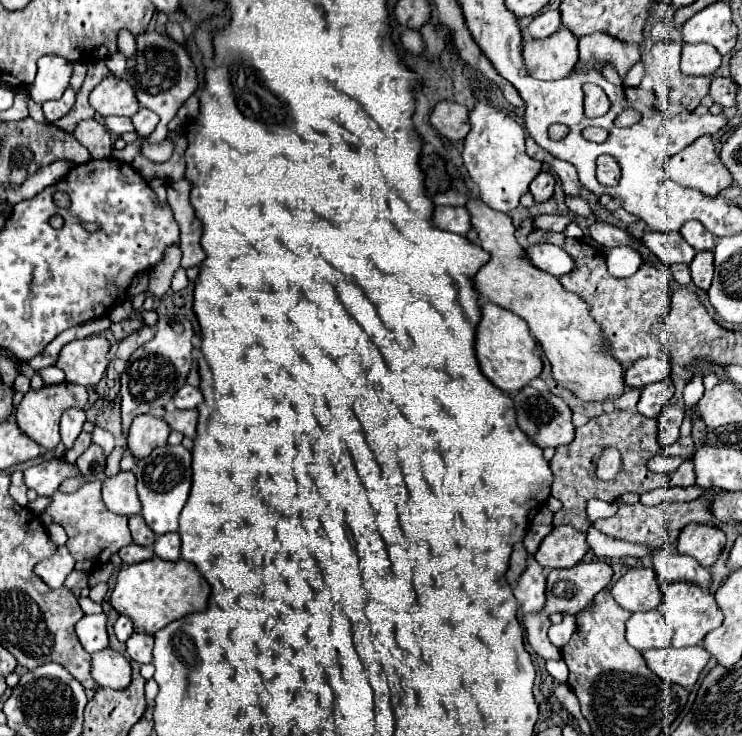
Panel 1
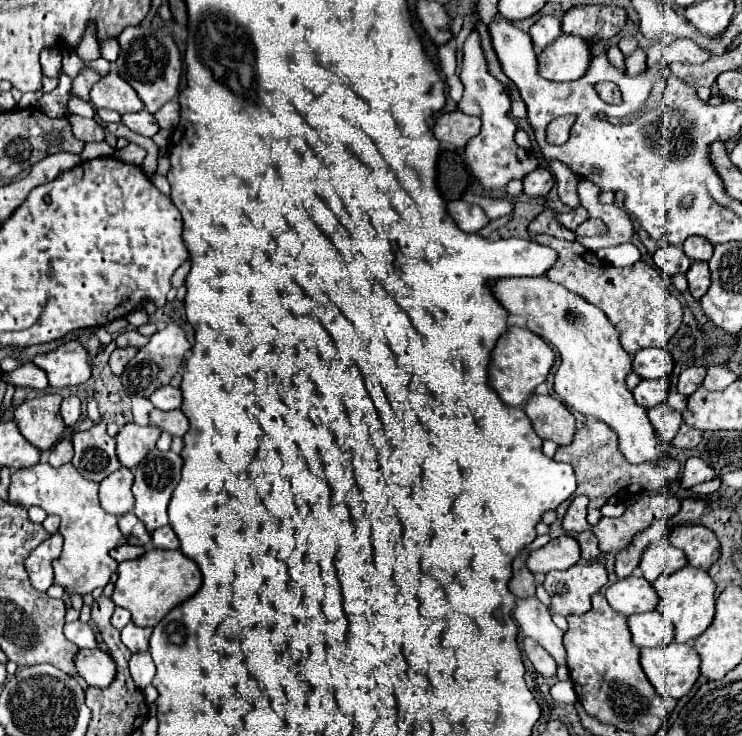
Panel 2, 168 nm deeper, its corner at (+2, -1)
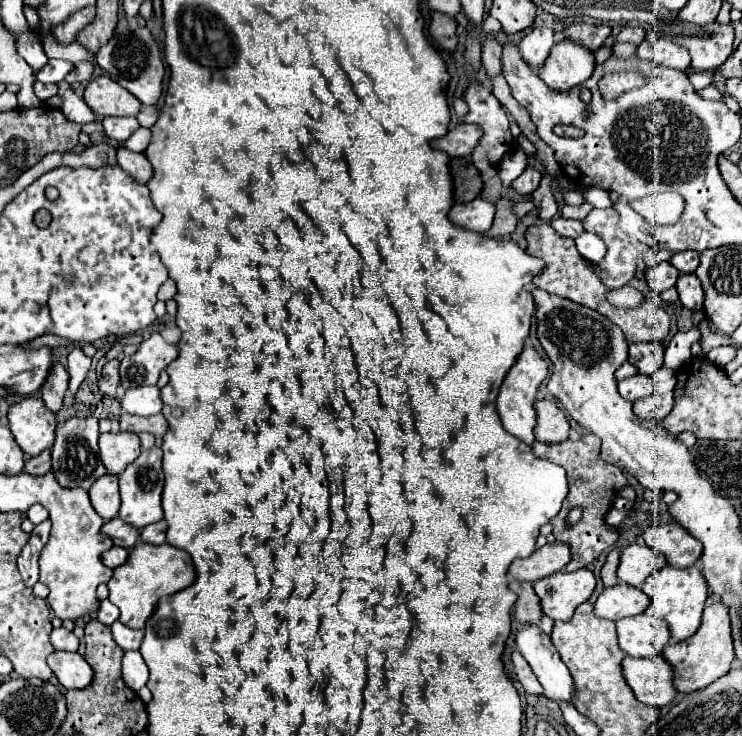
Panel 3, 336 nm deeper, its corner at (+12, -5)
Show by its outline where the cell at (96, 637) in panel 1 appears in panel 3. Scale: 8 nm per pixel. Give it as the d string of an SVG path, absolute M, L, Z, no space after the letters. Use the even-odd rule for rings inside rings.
M66 627L52 629L50 641L52 641L54 649L58 649L58 651L78 651L78 649L68 649L68 647L78 647L78 637L72 631L68 631Z

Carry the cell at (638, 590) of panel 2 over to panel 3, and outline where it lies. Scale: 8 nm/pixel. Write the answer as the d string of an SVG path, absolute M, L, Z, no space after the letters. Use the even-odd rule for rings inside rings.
M618 583L606 587L600 593L600 597L594 603L594 615L608 621L618 621L630 615L644 613L648 603L650 603L648 595L644 595L640 589L626 583Z

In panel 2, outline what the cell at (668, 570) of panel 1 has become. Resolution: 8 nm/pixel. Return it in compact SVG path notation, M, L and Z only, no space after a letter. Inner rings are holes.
M650 545L646 547L642 559L640 559L640 571L644 579L650 583L658 579L658 575L672 575L680 567L686 567L686 555L672 545Z

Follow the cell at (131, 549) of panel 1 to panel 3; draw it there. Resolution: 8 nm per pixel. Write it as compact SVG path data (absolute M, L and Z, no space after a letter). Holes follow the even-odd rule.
M112 547L110 551L106 551L102 555L102 563L106 567L110 567L110 569L116 569L116 567L120 567L126 561L126 557L128 557L128 551L124 547Z

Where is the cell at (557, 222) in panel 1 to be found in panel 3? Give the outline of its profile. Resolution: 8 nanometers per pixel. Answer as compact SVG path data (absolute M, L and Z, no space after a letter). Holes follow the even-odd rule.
M582 203L582 205L578 205L578 207L564 205L564 207L562 207L562 217L570 217L570 219L580 219L580 221L582 221L592 209L594 209L594 207L592 207L590 203Z

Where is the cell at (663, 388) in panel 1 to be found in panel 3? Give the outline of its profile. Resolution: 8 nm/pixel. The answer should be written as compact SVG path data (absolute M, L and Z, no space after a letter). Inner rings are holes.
M636 373L628 379L618 381L618 387L620 387L620 395L628 401L636 401L640 397L652 395L652 379L642 373Z

